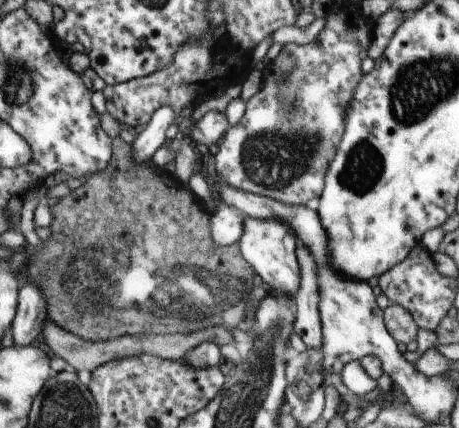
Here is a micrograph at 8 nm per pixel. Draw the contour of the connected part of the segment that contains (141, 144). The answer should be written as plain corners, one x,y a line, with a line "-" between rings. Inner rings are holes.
161,106
155,110
154,116
144,126
144,130
135,134
131,146
132,158
134,158
136,165
151,160
151,156
165,141
164,130
172,124
174,117
175,112
170,107

